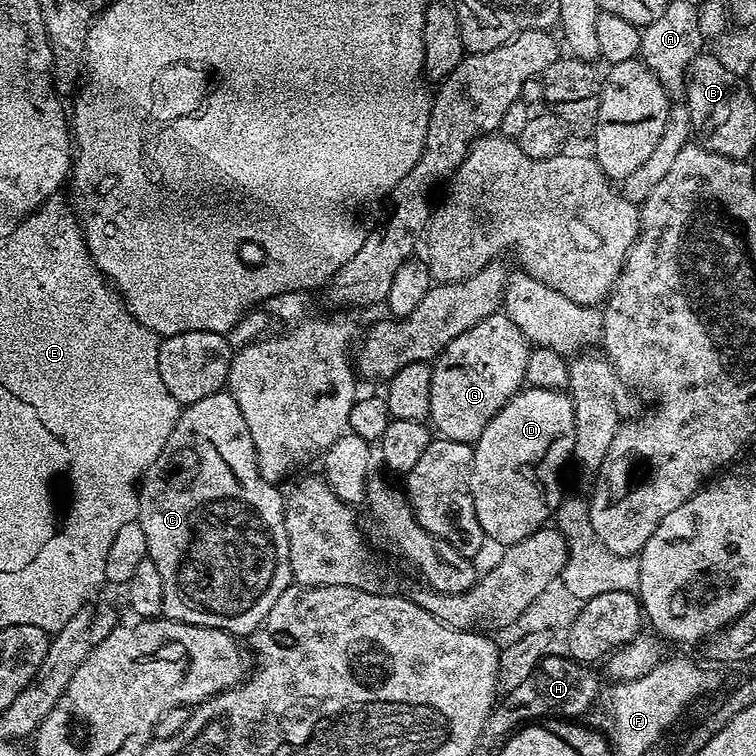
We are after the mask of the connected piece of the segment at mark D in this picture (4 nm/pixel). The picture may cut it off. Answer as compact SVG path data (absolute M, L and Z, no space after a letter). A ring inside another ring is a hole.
M525 387L523 390L517 392L510 402L506 402L506 406L502 406L502 410L498 410L496 417L486 426L486 430L482 430L482 434L474 441L472 466L466 476L468 487L472 489L472 501L474 502L474 510L478 514L478 522L482 526L484 535L489 541L497 540L500 546L507 546L514 542L522 542L522 538L534 534L539 528L543 528L549 523L550 517L560 504L562 497L562 490L560 490L560 471L563 470L564 463L569 463L572 447L577 439L578 413L574 410L572 397L567 391Z

